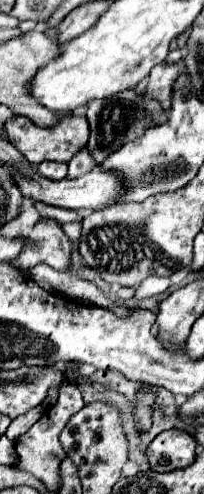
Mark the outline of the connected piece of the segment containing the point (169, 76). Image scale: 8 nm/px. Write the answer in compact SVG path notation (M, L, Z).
M156 65L150 71L150 79L148 85L144 89L144 93L152 95L154 99L158 99L162 103L162 107L168 111L170 109L170 91L172 85L176 81L176 77L180 73L184 73L186 69L182 65Z

